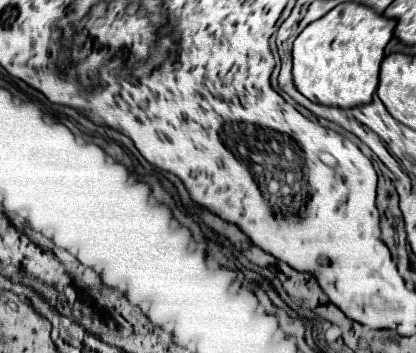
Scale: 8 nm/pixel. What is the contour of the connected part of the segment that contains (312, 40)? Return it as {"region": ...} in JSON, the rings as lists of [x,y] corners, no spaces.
{"region":[[[345,2],[311,22],[293,44],[293,82],[311,102],[337,108],[367,104],[379,84],[379,66],[385,46],[393,38],[395,20],[377,14],[365,4]]]}

